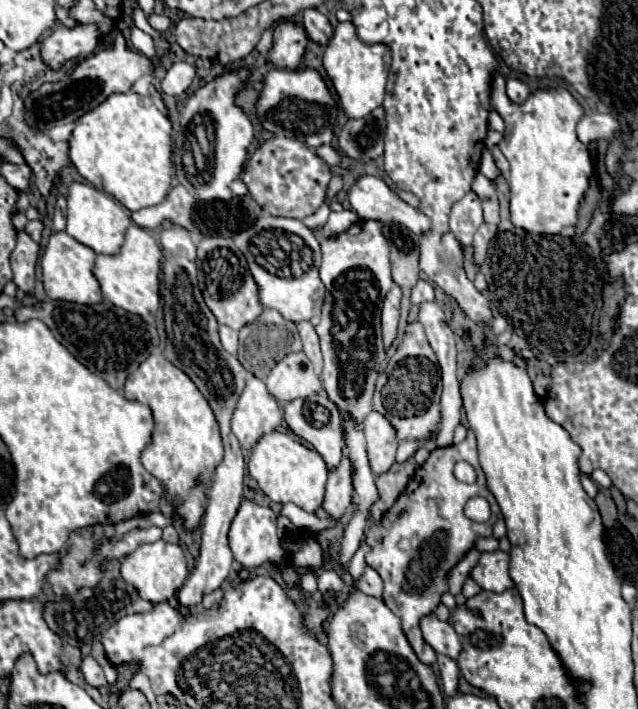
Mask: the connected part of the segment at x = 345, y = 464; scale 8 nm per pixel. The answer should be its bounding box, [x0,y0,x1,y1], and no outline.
[324,445,354,517]

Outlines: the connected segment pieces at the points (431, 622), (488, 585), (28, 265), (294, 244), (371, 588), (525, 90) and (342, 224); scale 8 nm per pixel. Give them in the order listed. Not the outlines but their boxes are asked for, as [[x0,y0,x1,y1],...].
[[420,615,462,659],[472,551,514,593],[10,231,38,293],[234,213,326,323],[358,567,384,599],[506,79,530,103],[314,209,358,237]]

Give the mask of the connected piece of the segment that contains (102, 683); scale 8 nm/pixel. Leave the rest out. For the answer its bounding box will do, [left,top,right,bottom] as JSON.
[82,655,110,691]

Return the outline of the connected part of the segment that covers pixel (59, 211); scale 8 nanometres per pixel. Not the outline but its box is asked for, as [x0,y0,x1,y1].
[54,195,66,231]

